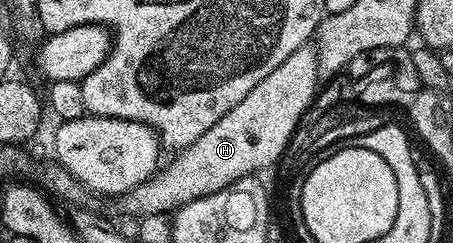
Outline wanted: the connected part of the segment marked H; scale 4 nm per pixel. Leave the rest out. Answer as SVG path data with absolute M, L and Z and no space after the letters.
M311 44L298 47L294 55L278 63L262 83L256 84L242 103L234 103L234 107L230 107L230 111L226 111L210 131L203 133L190 147L177 152L173 156L176 158L153 173L149 181L124 194L122 204L125 211L133 213L136 219L167 214L194 199L209 197L232 181L259 174L259 169L274 164L278 159L280 161L293 144L292 136L304 112L311 107L316 97L316 84L321 84L321 81L315 48Z

